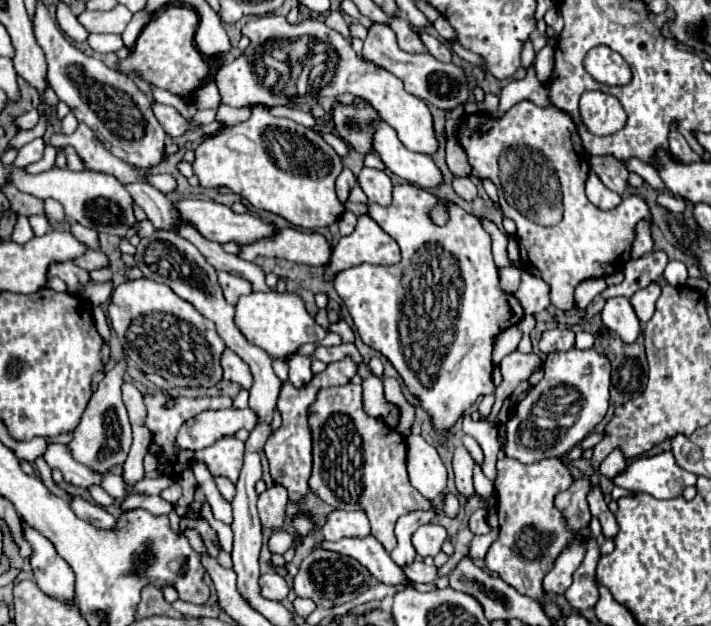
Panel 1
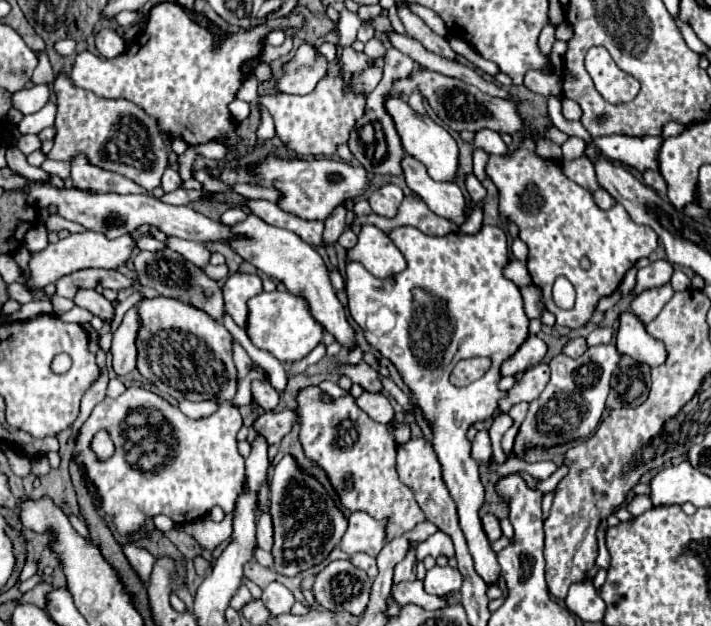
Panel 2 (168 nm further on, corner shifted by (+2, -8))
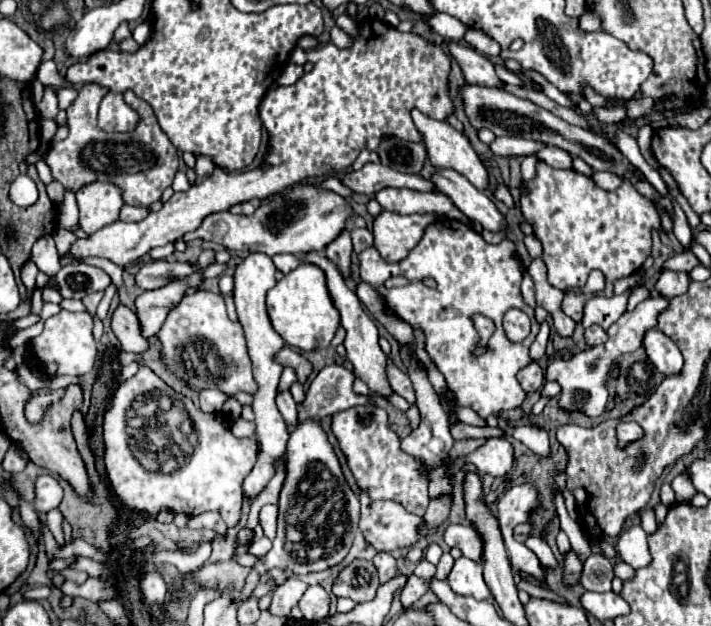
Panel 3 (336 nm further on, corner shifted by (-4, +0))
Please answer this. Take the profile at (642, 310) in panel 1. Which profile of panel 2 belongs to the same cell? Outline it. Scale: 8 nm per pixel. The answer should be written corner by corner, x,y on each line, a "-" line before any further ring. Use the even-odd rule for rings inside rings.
671,284
661,286
659,290
647,290
647,294
639,294
631,302
631,310
635,312
635,316
643,324
649,324
663,310
663,306
671,300
673,294
675,294
675,290
673,290

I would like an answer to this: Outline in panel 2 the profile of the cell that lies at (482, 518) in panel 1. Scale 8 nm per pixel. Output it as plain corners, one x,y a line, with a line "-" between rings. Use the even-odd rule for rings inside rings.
483,514
483,516
481,516
481,520
483,520
483,528
485,528
487,538
489,538
491,542
499,540
499,538
501,538
501,526
499,526
499,518
497,518
497,516
493,516
493,514

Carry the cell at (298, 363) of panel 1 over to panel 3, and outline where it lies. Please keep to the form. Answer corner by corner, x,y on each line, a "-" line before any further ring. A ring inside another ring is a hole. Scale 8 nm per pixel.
371,404
341,410
333,414
331,430
347,458
359,490
365,490
371,500
393,500
417,516
425,514
429,504
425,478
417,474
417,462
399,448
399,436
391,430
385,410

